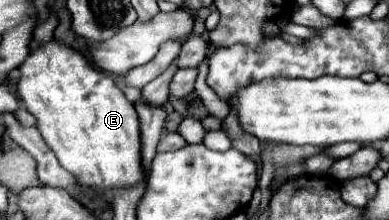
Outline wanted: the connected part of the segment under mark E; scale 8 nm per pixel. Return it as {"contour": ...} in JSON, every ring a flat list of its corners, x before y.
{"contour":[[51,39,39,47,35,47,29,57,19,65,19,81,17,93,25,105,25,109,37,119,37,127,45,139,45,143,53,149,59,163,75,175,81,185,111,191,115,187,133,187,139,179,143,179,141,169,141,135,139,135,139,121,133,103,127,101,123,91,115,85,115,81,103,73,101,69,93,67,91,61]]}

